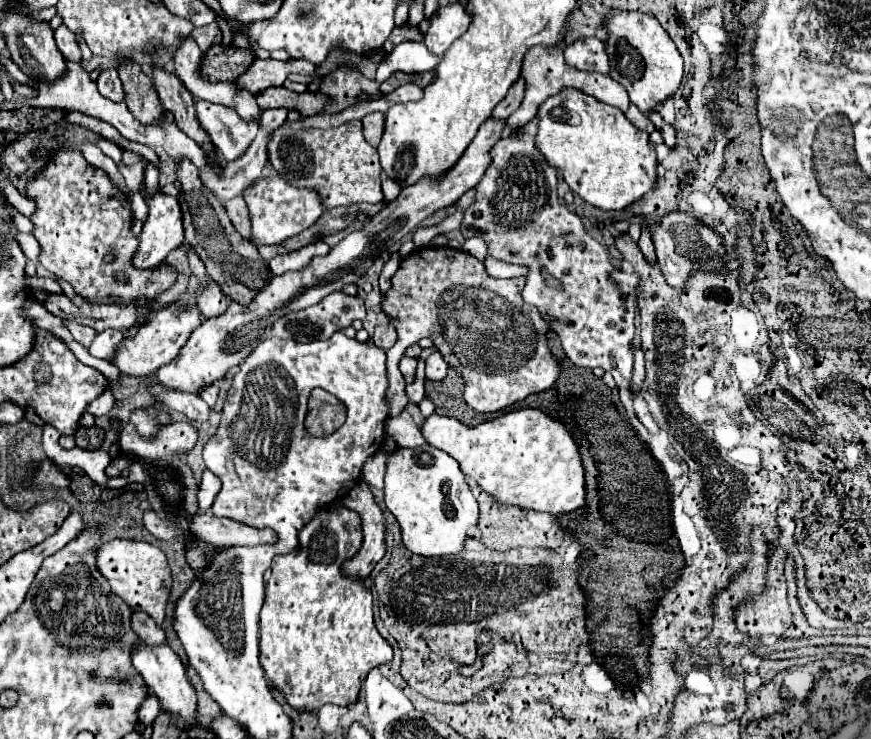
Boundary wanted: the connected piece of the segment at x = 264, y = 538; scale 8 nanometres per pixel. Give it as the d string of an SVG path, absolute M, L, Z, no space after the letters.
M194 515L188 521L190 533L204 545L232 547L232 545L260 545L274 543L276 533L272 529L254 529L248 525L238 525L238 521L220 519L214 515Z

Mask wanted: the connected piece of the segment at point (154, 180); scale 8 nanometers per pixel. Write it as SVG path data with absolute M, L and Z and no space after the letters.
M148 165L146 171L144 171L144 183L146 183L146 189L150 195L154 195L154 189L158 189L158 169L154 165Z

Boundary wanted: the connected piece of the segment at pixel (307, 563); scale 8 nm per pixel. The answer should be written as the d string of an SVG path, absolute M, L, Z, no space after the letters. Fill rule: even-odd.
M336 503L328 509L318 509L314 513L314 517L304 525L304 529L300 531L298 535L298 547L286 555L276 555L272 559L272 577L266 585L266 599L264 599L264 605L262 605L262 611L260 611L260 663L264 667L264 673L268 677L268 681L272 683L274 689L278 689L284 699L296 709L296 711L318 711L322 705L326 703L334 703L334 705L348 705L350 701L356 701L358 699L358 691L360 691L360 685L362 681L366 679L368 671L382 665L382 663L388 663L392 659L392 647L390 643L378 633L378 629L374 627L374 613L372 613L372 593L370 589L366 589L364 581L358 579L358 577L350 577L350 575L344 575L342 573L342 563L352 559L358 549L362 547L362 523L360 523L360 517L346 509L344 505ZM346 545L352 545L350 549L346 549Z

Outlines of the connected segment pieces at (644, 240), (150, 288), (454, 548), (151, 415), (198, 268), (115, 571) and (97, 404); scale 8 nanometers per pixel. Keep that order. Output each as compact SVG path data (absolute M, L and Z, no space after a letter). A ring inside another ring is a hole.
M650 229L642 231L638 245L640 245L642 253L648 257L648 261L656 261L656 253L654 253L654 243L652 243L652 235L650 235Z
M66 147L58 149L52 155L50 165L38 175L38 179L28 183L28 195L36 201L36 207L38 207L30 219L36 227L34 237L42 245L40 263L48 271L52 271L56 277L70 281L78 295L82 295L90 301L110 297L112 303L120 303L120 305L122 303L126 305L126 301L138 301L138 305L150 305L158 293L162 293L174 285L176 269L172 269L172 267L160 265L156 269L146 269L146 271L132 267L132 257L138 249L138 237L134 237L130 231L132 211L130 211L128 197L124 193L118 193L118 187L112 185L110 177L102 169L88 165L78 149L66 149ZM108 251L114 255L112 263L104 263L104 259L102 259ZM118 271L124 271L128 275L128 281L122 285L114 277Z
M420 445L414 449L396 447L392 453L386 453L386 477L384 477L384 501L386 507L396 515L400 529L402 529L402 541L406 549L412 553L424 555L424 557L444 557L462 551L464 539L468 537L468 531L476 527L478 523L478 503L464 481L464 473L460 471L460 465L454 457L450 457L446 451L434 449L432 445Z
M142 407L142 409L136 409L130 413L130 423L136 427L136 431L146 437L146 439L152 439L160 427L164 425L170 425L172 419L166 411L158 409L158 407Z
M190 251L188 253L188 263L190 263L190 269L192 269L192 273L204 283L206 279L208 279L208 275L206 275L206 269L204 269L204 263L202 263L202 259L194 253L194 251Z
M112 539L96 549L96 567L118 597L122 597L132 609L148 613L158 625L162 625L166 617L166 601L172 579L168 561L158 547L144 541Z
M106 389L98 399L94 399L94 401L90 403L90 407L88 407L86 411L92 413L94 417L100 417L100 415L106 415L106 417L108 417L108 411L110 411L114 405L116 405L116 401L114 401L110 389Z

